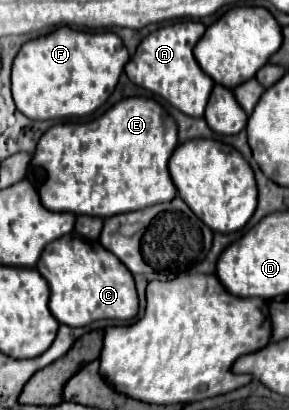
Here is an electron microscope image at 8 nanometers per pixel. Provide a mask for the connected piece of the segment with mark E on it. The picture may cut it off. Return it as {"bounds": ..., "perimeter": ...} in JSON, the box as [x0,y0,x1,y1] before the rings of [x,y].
{"bounds":[26,98,178,218],"perimeter":[[[124,98],[100,118],[86,124],[56,124],[38,142],[38,148],[28,166],[26,178],[34,184],[42,204],[54,212],[72,212],[108,218],[122,212],[142,210],[158,202],[170,202],[176,196],[176,186],[168,174],[168,160],[178,144],[174,118],[152,98]]]}

